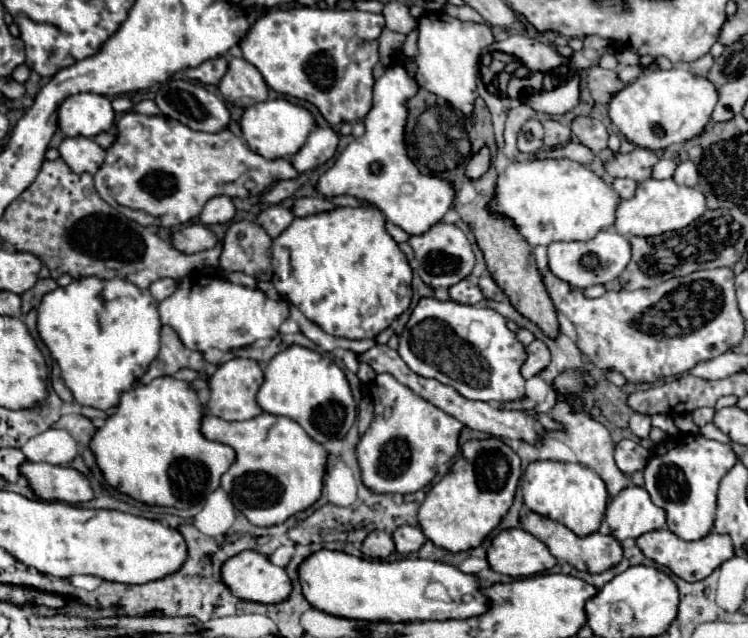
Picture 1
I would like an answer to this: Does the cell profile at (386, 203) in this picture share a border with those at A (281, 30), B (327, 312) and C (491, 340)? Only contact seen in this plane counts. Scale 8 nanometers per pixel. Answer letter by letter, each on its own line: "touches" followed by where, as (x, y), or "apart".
A: touches (371, 100)
B: touches (376, 207)
C: apart

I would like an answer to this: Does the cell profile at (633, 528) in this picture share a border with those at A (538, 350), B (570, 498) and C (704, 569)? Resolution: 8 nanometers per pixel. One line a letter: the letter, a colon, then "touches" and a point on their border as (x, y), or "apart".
A: apart
B: touches (605, 511)
C: touches (650, 531)

